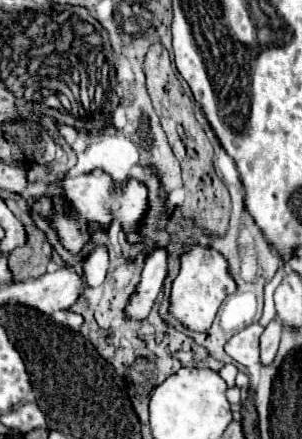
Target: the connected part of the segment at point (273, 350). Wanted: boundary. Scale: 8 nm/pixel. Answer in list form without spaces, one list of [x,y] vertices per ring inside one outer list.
[[[273,320],[261,334],[261,364],[263,366],[269,366],[273,362],[279,348],[279,340],[281,340],[281,322]]]

